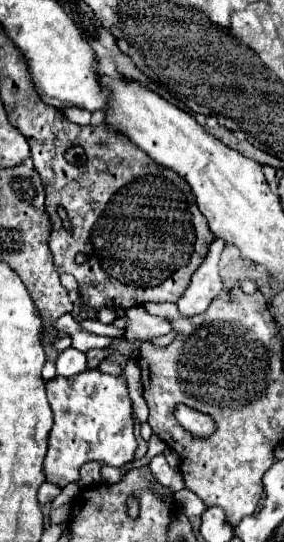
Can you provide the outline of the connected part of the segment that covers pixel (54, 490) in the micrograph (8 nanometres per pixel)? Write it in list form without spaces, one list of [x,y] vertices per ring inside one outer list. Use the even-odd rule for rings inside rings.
[[[45,482],[45,484],[39,488],[39,492],[37,492],[39,504],[47,504],[47,502],[51,502],[55,496],[59,496],[59,492],[61,492],[61,488],[57,488],[57,486]]]

